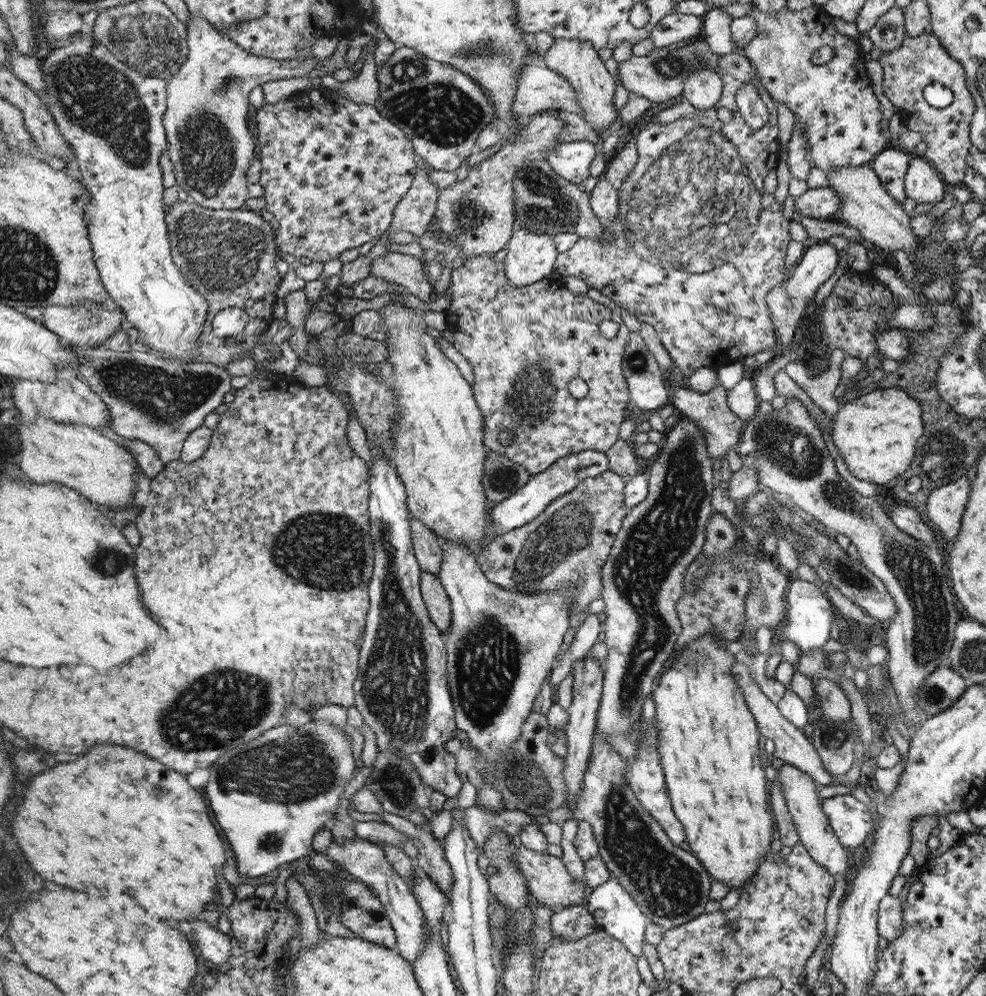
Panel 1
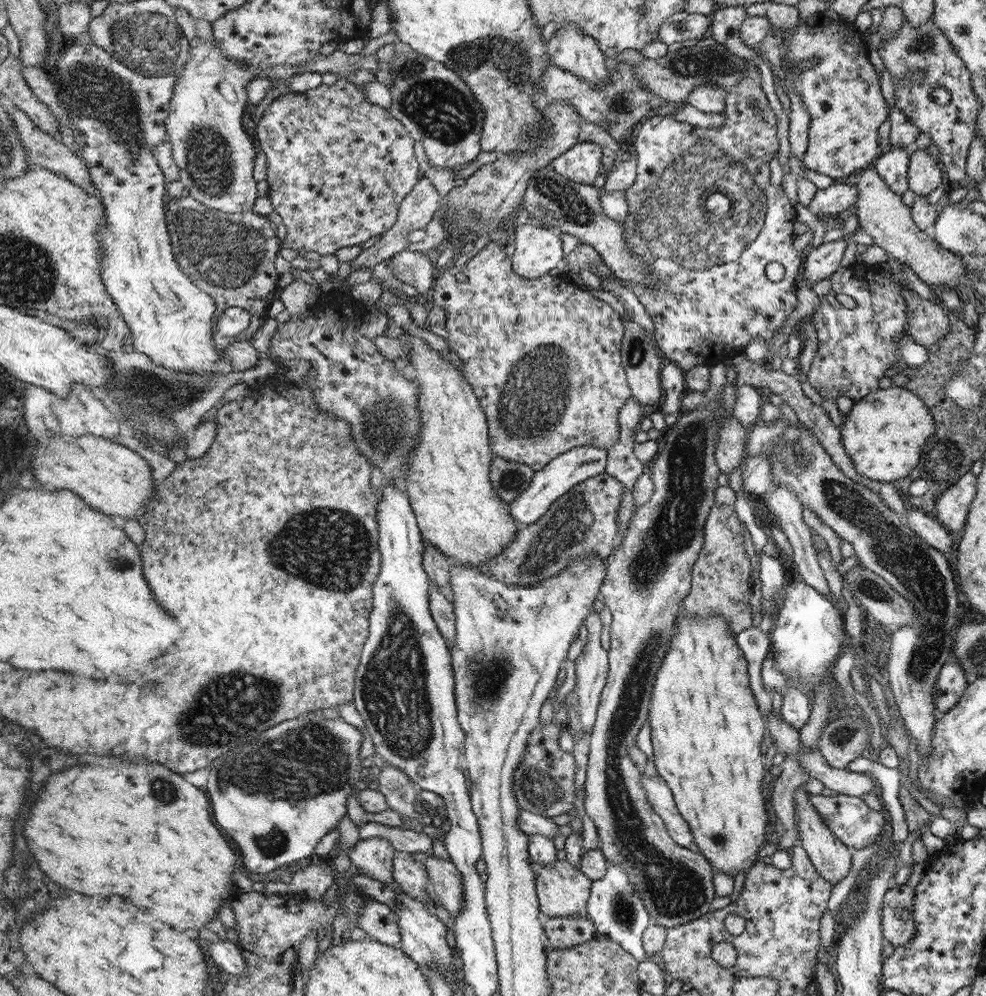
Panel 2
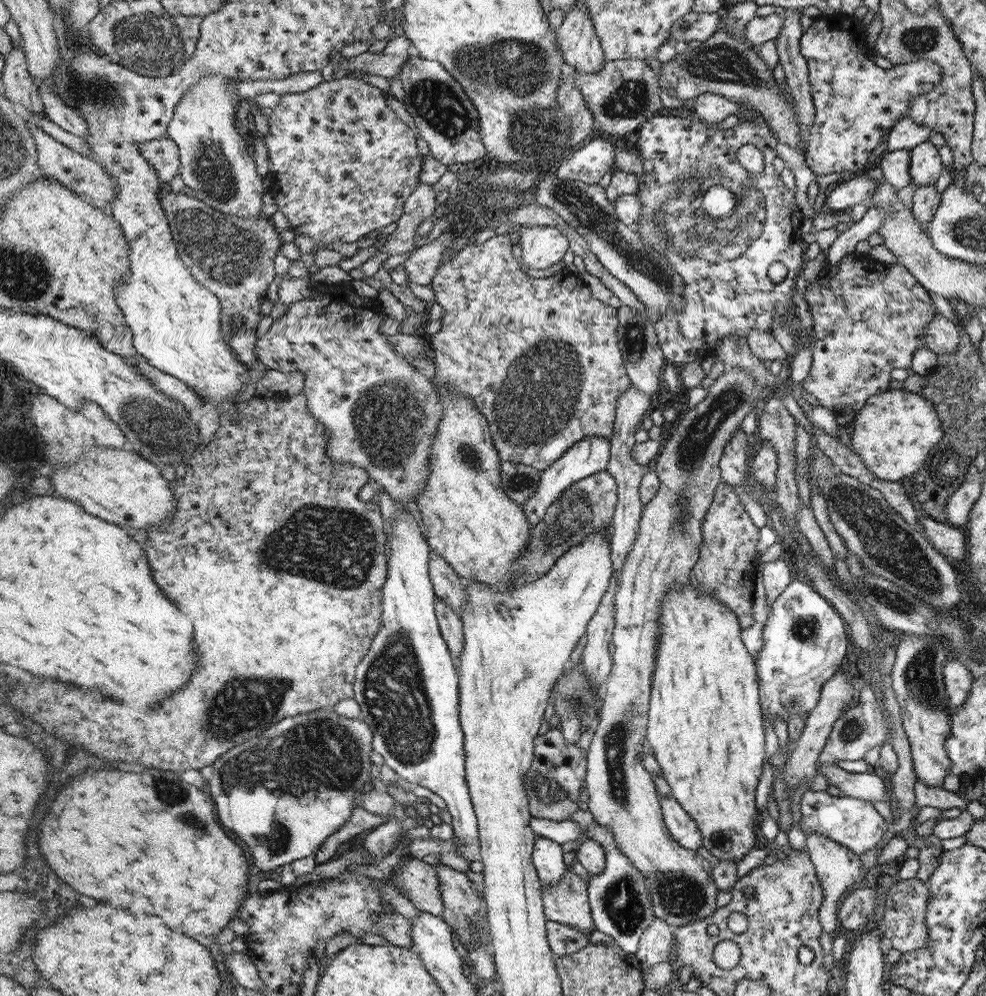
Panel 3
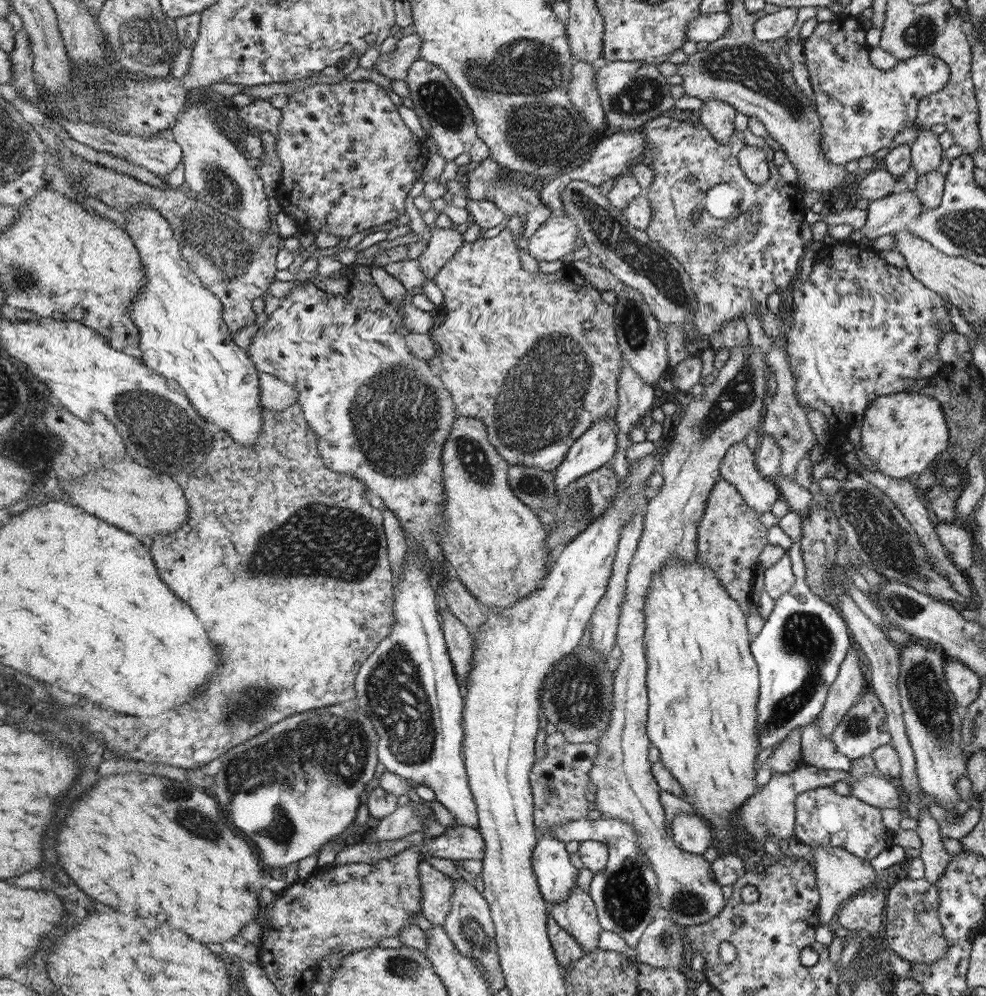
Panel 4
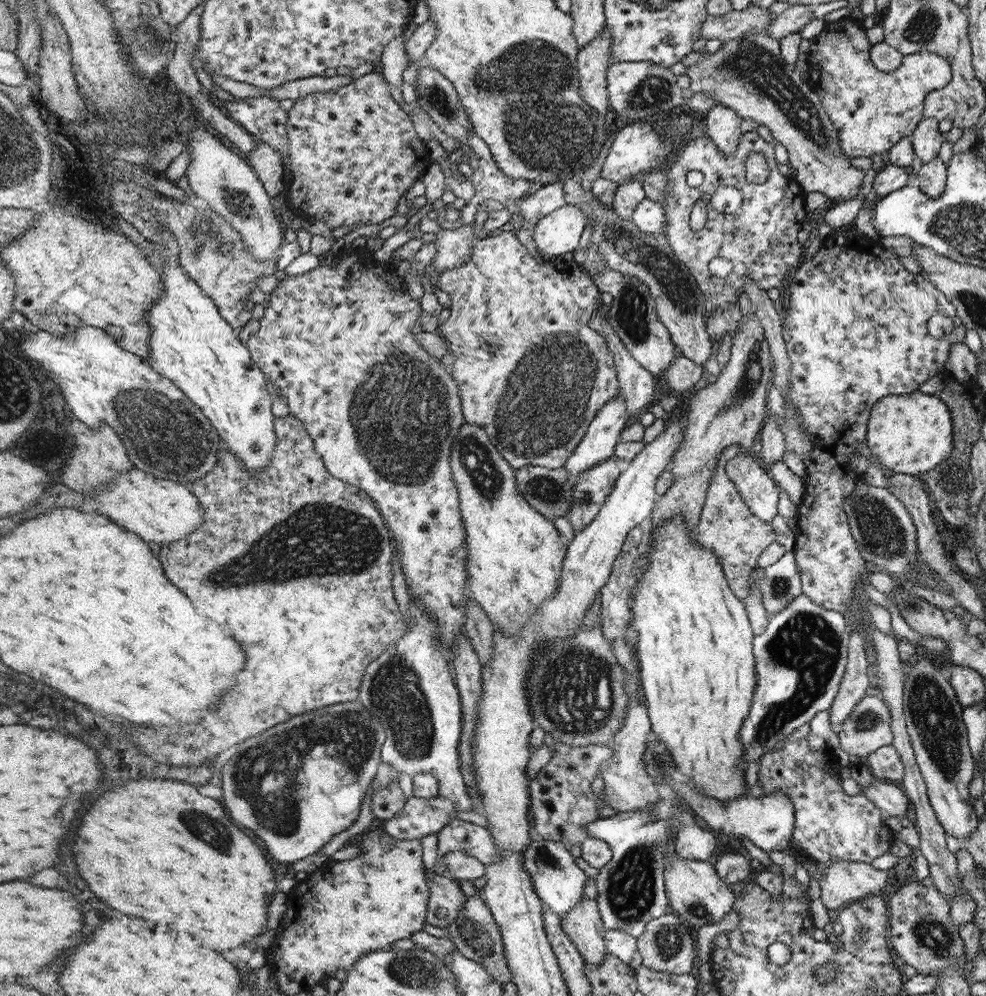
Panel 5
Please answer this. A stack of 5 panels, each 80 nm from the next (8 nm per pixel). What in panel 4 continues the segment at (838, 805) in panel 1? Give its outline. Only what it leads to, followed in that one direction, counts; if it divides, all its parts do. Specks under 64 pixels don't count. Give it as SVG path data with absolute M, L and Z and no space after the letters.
M832 786L802 791L795 800L795 836L808 846L836 846L871 861L886 850L886 828L880 809L854 798L837 794Z

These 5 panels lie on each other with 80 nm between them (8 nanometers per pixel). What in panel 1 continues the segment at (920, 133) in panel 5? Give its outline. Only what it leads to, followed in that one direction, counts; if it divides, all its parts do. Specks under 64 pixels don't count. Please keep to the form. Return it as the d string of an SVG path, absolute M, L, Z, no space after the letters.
M911 155L909 159L909 173L905 176L905 194L916 204L936 204L946 195L947 184L930 161Z

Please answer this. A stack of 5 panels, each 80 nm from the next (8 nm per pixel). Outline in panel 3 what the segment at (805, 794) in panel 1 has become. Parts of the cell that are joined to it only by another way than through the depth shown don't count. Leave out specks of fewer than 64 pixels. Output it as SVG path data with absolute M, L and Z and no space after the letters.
M806 833L806 846L805 851L812 860L813 865L817 870L817 877L821 881L821 886L824 888L824 904L821 905L821 920L822 930L829 935L832 935L834 928L838 926L838 902L842 898L844 892L848 892L850 886L854 886L856 880L860 880L864 876L862 870L862 862L860 858L856 858L856 854L850 851L850 848L842 846L841 843L834 842L820 833Z

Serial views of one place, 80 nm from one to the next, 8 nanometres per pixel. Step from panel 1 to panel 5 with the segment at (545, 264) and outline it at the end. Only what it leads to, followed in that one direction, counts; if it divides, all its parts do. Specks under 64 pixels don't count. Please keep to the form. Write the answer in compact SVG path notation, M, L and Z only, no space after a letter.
M566 203L562 208L543 216L536 223L533 240L538 252L560 257L574 252L587 226L587 214L576 205Z

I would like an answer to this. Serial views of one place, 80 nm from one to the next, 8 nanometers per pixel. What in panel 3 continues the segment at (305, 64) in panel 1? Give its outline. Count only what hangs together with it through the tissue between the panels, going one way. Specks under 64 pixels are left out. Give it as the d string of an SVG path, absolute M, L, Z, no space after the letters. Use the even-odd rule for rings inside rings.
M396 37L388 41L385 49L380 53L369 53L366 51L350 59L345 58L338 63L334 59L329 60L330 66L333 66L334 72L340 69L350 70L350 76L353 76L356 70L363 70L369 75L383 76L384 78L399 77L404 63L409 59L412 50L411 40L406 37ZM220 74L202 76L199 82L191 86L181 102L174 109L174 117L169 122L167 132L179 148L181 158L181 170L186 191L202 202L207 202L210 207L222 211L227 215L239 216L239 218L256 218L262 212L262 178L256 174L252 156L248 156L247 142L234 128L236 108L242 97L235 90L235 78L226 78Z

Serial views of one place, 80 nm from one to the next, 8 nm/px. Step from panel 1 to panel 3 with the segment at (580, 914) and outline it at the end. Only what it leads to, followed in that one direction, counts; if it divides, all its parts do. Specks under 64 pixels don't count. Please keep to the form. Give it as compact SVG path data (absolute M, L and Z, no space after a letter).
M555 921L546 923L546 930L549 930L550 946L558 956L574 954L590 943L590 935Z

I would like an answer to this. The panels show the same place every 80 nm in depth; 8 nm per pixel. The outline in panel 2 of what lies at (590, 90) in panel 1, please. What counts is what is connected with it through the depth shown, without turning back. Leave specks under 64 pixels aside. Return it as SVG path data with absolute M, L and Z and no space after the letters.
M574 23L566 24L565 28L560 27L555 32L555 35L547 42L547 53L554 66L578 75L597 87L603 87L611 81L605 65L606 56L598 46L597 40L593 36L588 36Z

